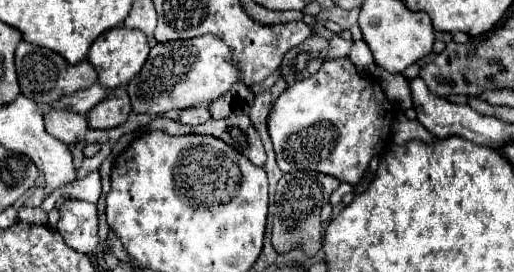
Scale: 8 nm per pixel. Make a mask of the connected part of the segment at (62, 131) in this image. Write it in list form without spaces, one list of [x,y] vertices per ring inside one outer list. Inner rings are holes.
[[[49,111],[45,113],[45,129],[49,135],[59,139],[65,145],[73,145],[85,139],[85,133],[89,129],[87,117],[77,115],[73,111]]]

